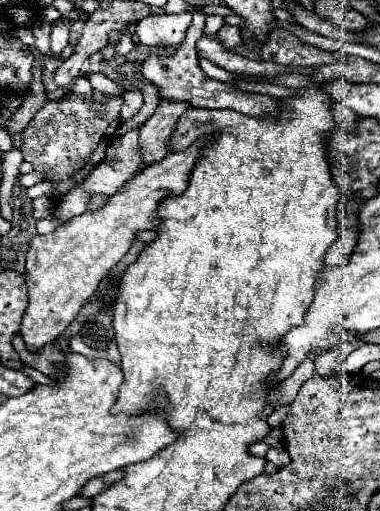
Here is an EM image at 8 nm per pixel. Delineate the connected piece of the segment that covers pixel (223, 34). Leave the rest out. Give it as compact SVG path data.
M223 24L223 28L217 32L217 36L223 40L223 46L227 46L227 50L231 50L233 46L243 42L241 28L235 28L235 26L229 26L229 24Z

